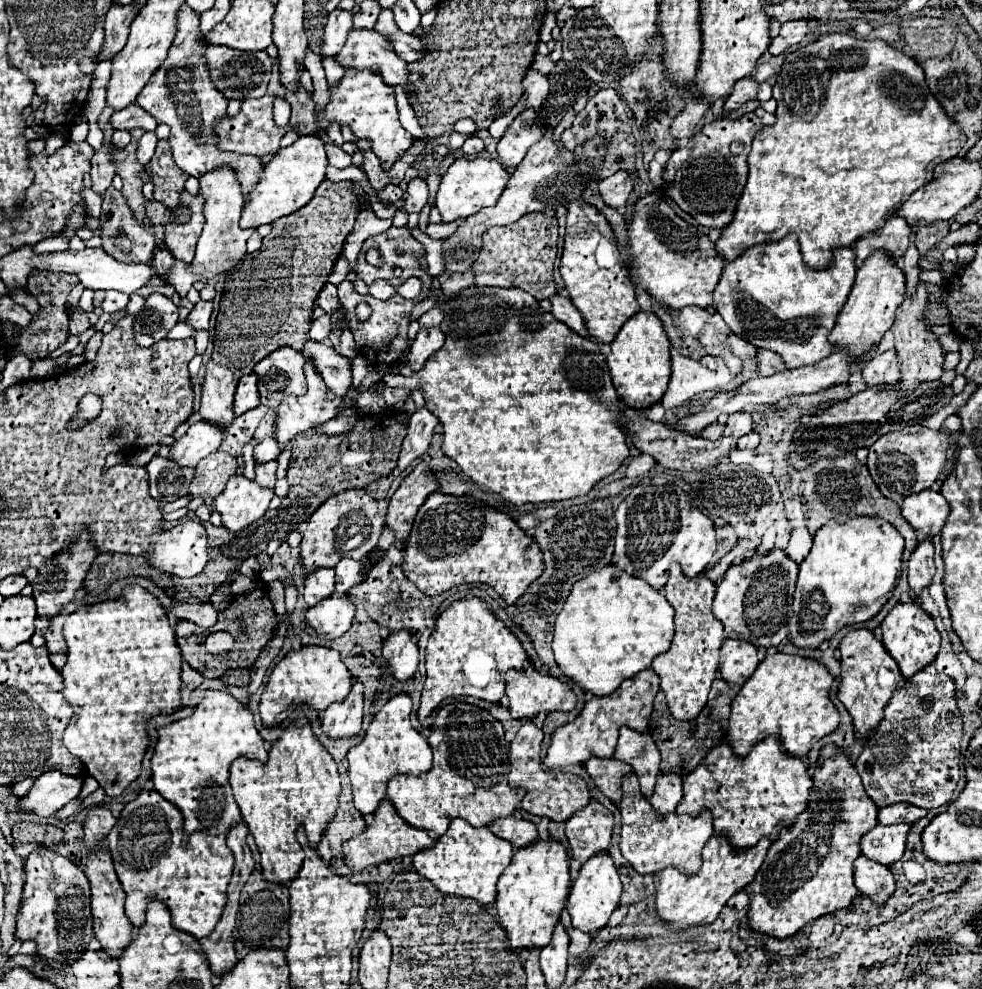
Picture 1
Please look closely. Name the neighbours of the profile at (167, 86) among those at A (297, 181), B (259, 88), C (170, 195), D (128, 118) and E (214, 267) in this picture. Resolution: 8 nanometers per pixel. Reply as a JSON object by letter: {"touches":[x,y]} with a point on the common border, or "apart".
{"A":{"touches":[256,183]},"B":{"touches":[211,76]},"C":{"touches":[174,159]},"D":{"touches":[147,112]},"E":{"touches":[234,172]}}

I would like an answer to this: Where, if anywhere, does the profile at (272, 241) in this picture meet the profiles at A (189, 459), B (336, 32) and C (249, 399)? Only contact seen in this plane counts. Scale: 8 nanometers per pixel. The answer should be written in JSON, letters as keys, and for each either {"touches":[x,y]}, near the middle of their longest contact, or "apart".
{"A":{"touches":[213,423]},"B":"apart","C":{"touches":[235,392]}}

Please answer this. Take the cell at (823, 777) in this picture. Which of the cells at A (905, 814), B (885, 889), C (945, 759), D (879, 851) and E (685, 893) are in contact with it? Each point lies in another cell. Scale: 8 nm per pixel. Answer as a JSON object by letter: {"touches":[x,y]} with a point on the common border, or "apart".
{"A":{"touches":[876,816]},"B":{"touches":[853,876]},"C":{"touches":[864,789]},"D":{"touches":[863,835]},"E":{"touches":[760,867]}}

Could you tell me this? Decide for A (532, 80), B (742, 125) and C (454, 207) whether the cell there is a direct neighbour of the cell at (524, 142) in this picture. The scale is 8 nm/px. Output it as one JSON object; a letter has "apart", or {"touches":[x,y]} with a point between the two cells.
{"A":{"touches":[528,108]},"B":"apart","C":{"touches":[502,165]}}

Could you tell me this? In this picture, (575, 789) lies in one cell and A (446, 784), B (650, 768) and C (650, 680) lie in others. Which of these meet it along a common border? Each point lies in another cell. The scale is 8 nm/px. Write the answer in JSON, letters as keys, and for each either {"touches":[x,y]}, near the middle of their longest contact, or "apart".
{"A":{"touches":[510,785]},"B":"apart","C":{"touches":[548,769]}}

